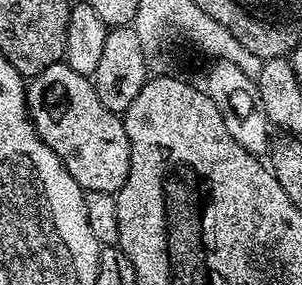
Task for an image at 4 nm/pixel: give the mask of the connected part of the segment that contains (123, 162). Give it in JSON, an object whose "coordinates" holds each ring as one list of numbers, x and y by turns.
{"coordinates":[[66,61,49,64,27,82,27,111,41,140,57,152,69,176,84,191,115,194,125,184,131,163,129,136,122,117,101,104,95,83,88,75,73,72]]}

